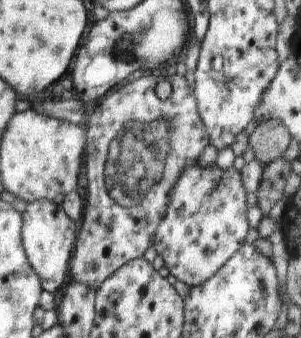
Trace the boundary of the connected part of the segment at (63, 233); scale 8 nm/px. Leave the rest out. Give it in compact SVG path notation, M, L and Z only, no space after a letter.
M49 200L29 202L21 217L21 239L27 259L39 276L42 289L51 294L55 293L65 283L78 227L69 219L61 205Z

